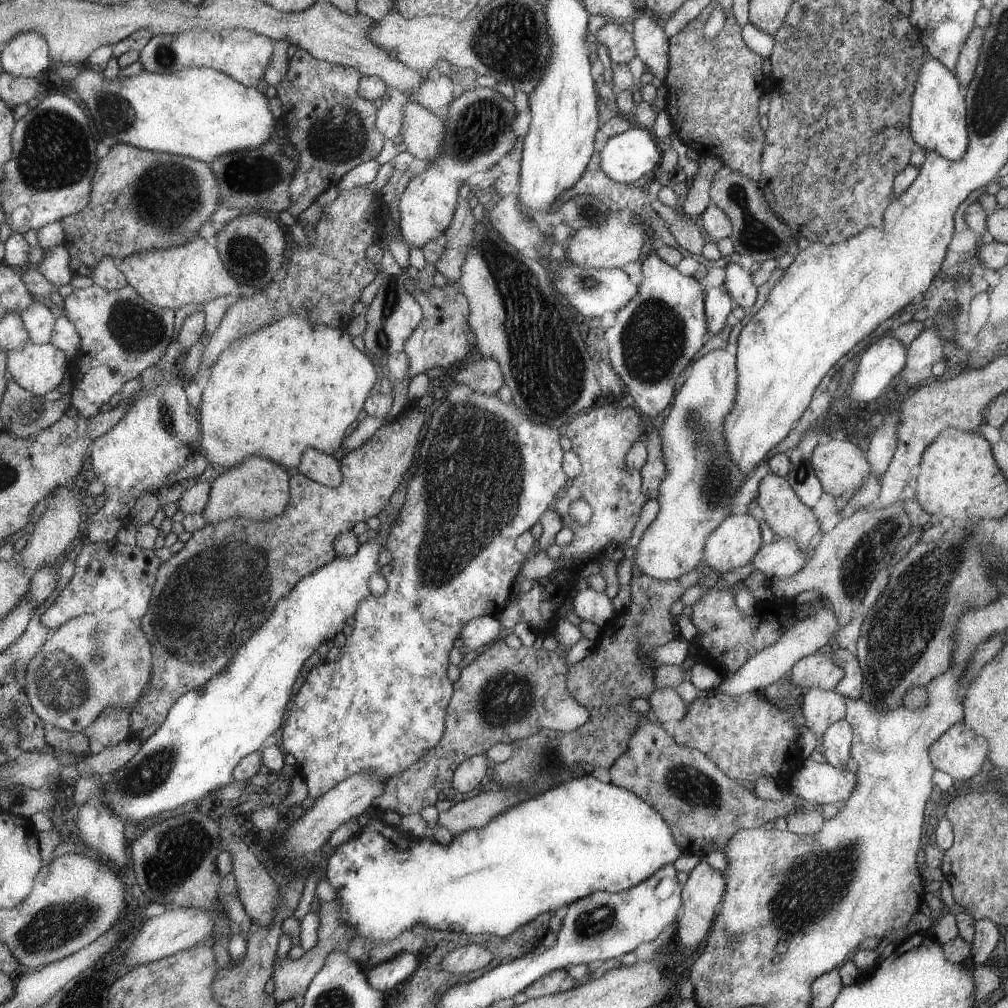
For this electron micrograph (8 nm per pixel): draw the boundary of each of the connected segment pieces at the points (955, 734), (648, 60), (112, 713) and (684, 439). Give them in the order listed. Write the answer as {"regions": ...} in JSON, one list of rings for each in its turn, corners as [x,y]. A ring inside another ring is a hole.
{"regions":[[[[962,721],[947,728],[929,749],[931,766],[947,773],[953,782],[967,782],[981,772],[989,748],[983,734],[970,730]]],[[[641,9],[631,24],[636,56],[645,65],[645,72],[664,81],[668,66],[668,46],[662,28],[657,26],[654,16]]],[[[109,706],[83,733],[95,747],[115,747],[129,737],[129,708]]],[[[717,348],[691,364],[689,376],[675,394],[671,412],[659,430],[666,474],[659,484],[659,496],[656,499],[659,504],[658,512],[653,522],[641,534],[631,557],[640,574],[659,581],[669,581],[697,568],[698,562],[703,560],[704,540],[722,524],[723,518],[726,519],[736,511],[732,508],[732,494],[747,478],[739,474],[739,470],[735,468],[735,464],[731,464],[725,452],[723,420],[733,408],[737,380],[737,361],[733,348]]]]}

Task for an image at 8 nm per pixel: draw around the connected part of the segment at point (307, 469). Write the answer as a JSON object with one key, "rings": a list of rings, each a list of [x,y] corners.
{"rings":[[[307,448],[299,460],[299,473],[325,487],[335,487],[341,482],[339,461],[329,454]]]}

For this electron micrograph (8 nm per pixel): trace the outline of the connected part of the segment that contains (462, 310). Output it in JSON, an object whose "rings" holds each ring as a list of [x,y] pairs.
{"rings":[[[404,277],[403,284],[406,292],[413,294],[412,298],[422,311],[421,321],[403,344],[402,352],[405,352],[408,360],[407,378],[411,380],[436,365],[442,368],[452,367],[455,362],[465,359],[474,347],[475,332],[468,324],[467,300],[461,294],[457,284],[448,281],[441,288],[431,285],[425,292],[414,289],[411,278]]]}

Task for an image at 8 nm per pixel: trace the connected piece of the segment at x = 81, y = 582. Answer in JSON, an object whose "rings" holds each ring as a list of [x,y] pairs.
{"rings":[[[120,538],[107,543],[89,543],[82,548],[75,565],[74,574],[65,588],[40,616],[45,626],[55,631],[69,620],[85,614],[96,614],[104,609],[122,609],[131,620],[143,617],[147,604],[150,604],[149,592],[153,591],[160,568],[159,558],[155,556],[153,549],[125,546]]]}

